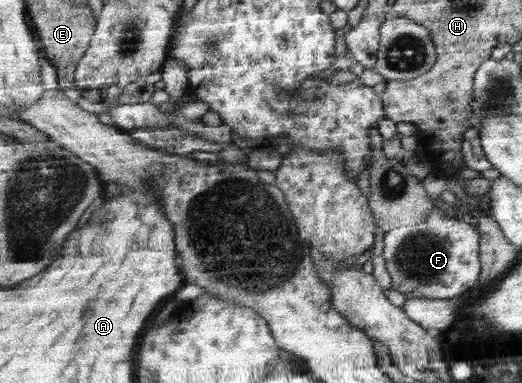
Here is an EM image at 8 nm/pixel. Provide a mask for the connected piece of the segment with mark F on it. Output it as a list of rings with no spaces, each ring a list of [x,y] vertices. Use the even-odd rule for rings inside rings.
[[[433,207],[426,224],[396,227],[384,235],[383,257],[391,277],[391,287],[403,293],[407,300],[461,300],[481,277],[481,242],[482,233],[478,228]]]

